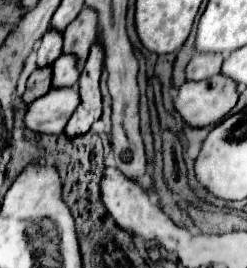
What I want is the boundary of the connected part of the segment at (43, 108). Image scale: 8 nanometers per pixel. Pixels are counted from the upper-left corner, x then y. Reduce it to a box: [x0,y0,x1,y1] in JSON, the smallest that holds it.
[25,88,79,134]

